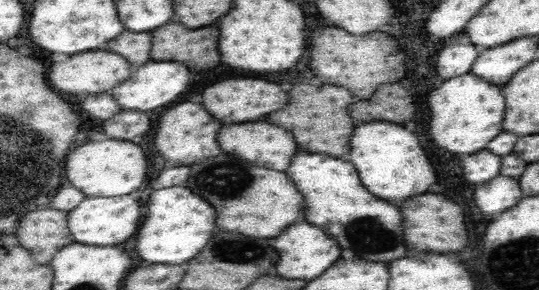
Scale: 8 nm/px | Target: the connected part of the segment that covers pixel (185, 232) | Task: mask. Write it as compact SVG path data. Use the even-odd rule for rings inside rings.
M183 186L155 190L147 202L147 214L137 234L137 252L147 264L181 264L195 258L213 238L217 212L199 194Z

